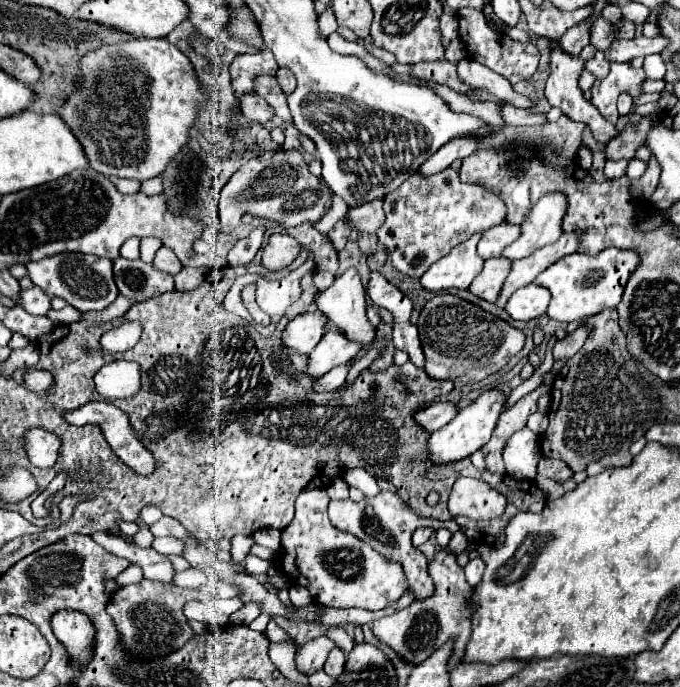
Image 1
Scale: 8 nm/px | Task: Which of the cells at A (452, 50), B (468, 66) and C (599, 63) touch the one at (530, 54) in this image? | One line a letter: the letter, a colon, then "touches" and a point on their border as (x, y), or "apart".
A: touches (465, 46)
B: touches (478, 61)
C: apart

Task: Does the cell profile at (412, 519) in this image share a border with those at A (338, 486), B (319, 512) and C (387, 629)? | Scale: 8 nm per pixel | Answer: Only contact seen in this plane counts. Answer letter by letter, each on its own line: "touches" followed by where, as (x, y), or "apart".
A: touches (339, 499)
B: touches (367, 543)
C: touches (432, 582)

